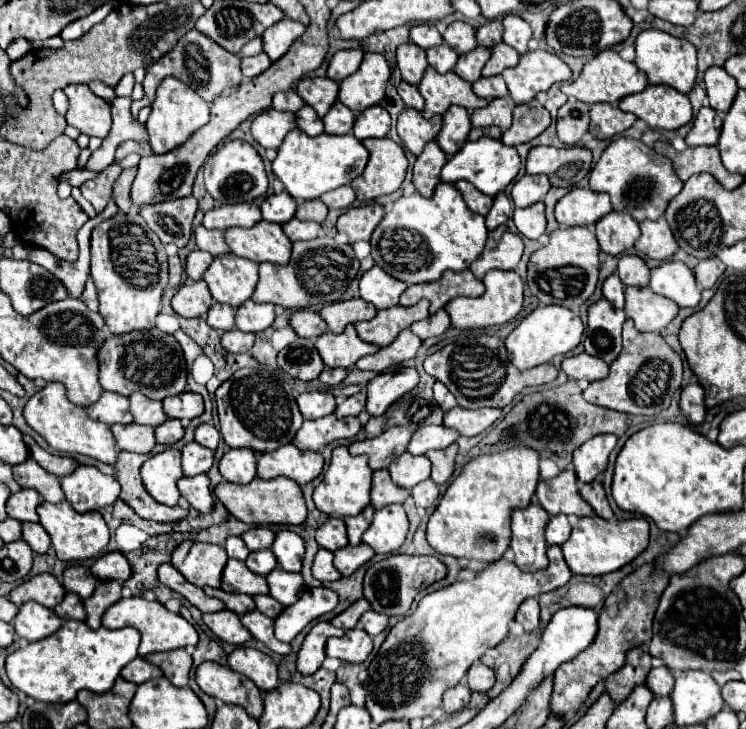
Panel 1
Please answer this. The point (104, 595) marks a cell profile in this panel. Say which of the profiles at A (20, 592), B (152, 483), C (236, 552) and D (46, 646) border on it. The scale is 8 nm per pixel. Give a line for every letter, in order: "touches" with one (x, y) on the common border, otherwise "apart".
A: apart
B: apart
C: apart
D: touches (91, 627)

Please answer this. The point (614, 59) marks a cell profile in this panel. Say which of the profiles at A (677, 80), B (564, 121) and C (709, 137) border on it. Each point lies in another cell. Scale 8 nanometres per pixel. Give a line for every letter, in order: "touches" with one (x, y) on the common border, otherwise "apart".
A: touches (642, 71)
B: touches (578, 100)
C: apart

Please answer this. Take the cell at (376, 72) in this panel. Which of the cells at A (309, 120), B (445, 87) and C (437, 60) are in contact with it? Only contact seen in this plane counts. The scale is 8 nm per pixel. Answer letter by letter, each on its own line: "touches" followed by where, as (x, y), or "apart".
A: apart
B: apart
C: apart

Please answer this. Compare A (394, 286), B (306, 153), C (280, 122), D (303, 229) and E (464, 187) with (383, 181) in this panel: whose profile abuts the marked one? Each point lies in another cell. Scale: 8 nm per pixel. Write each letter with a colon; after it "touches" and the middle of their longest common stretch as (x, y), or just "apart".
A: apart
B: touches (365, 165)
C: apart
D: apart
E: apart

